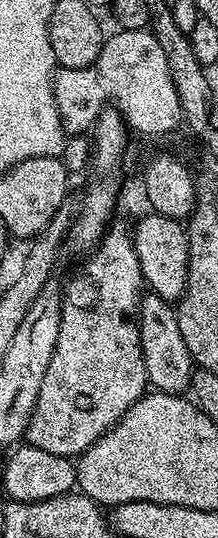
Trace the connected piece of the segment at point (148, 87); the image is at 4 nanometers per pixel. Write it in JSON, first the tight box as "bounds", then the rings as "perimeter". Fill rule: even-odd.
{"bounds":[53,28,182,135],"perimeter":[[[149,28],[143,30],[118,29],[117,34],[109,34],[99,56],[87,68],[61,68],[53,76],[53,95],[57,111],[61,117],[61,129],[66,135],[84,135],[92,127],[102,110],[110,104],[125,118],[130,131],[141,134],[169,134],[182,121],[179,96],[176,94],[175,81],[168,68],[167,56]]]}

